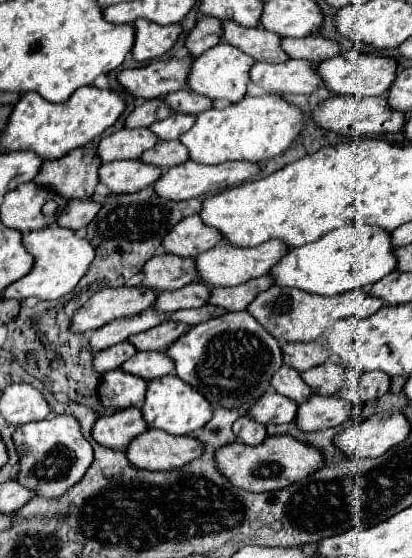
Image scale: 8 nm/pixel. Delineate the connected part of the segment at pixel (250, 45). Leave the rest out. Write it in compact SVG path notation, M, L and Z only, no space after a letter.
M236 22L222 24L222 40L236 46L258 62L286 62L288 56L280 48L280 36L264 28L242 28Z

